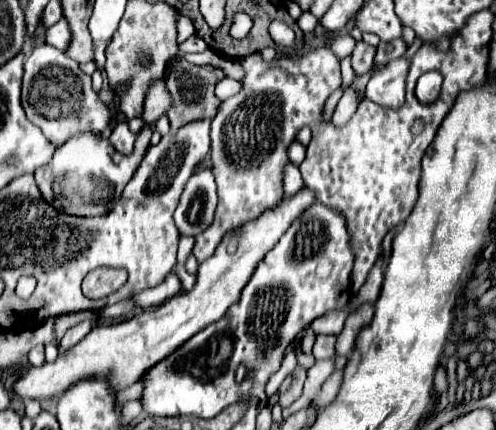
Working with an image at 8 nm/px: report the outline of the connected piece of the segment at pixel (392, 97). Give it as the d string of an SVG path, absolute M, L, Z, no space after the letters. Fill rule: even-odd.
M405 56L387 62L369 80L367 98L385 108L401 108L405 102L407 72L409 72L409 60Z

